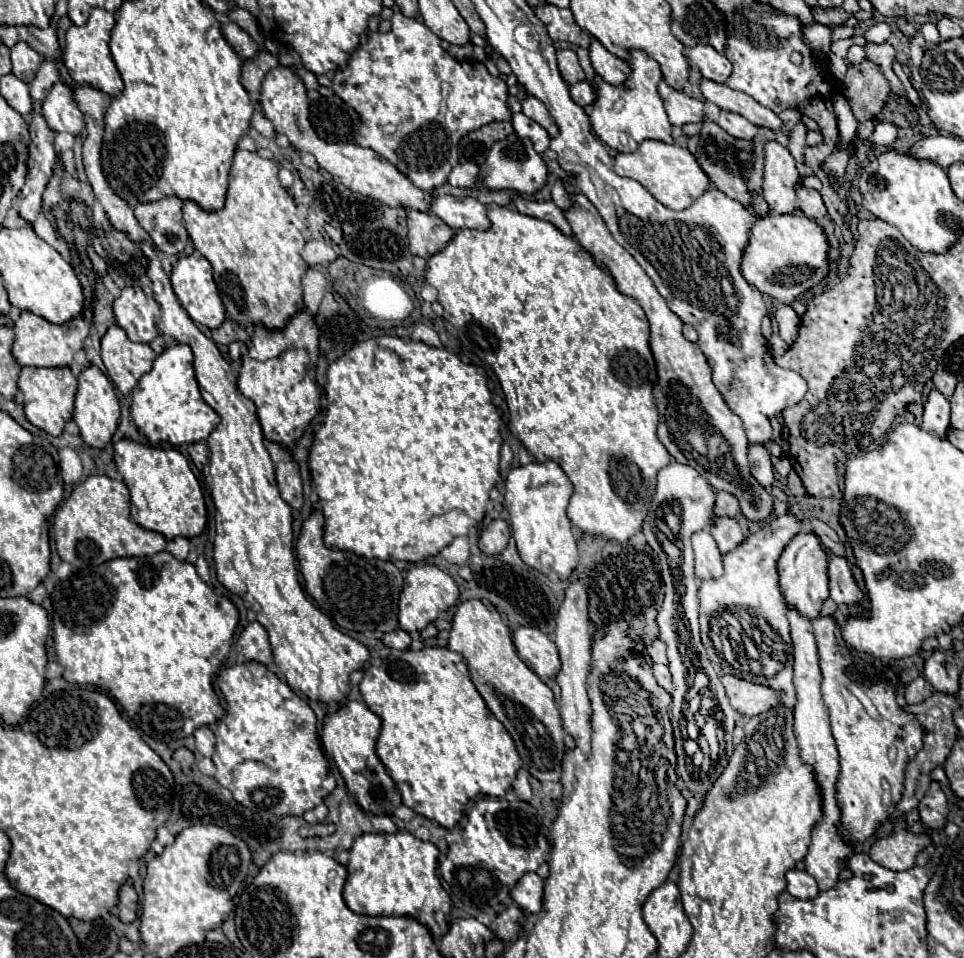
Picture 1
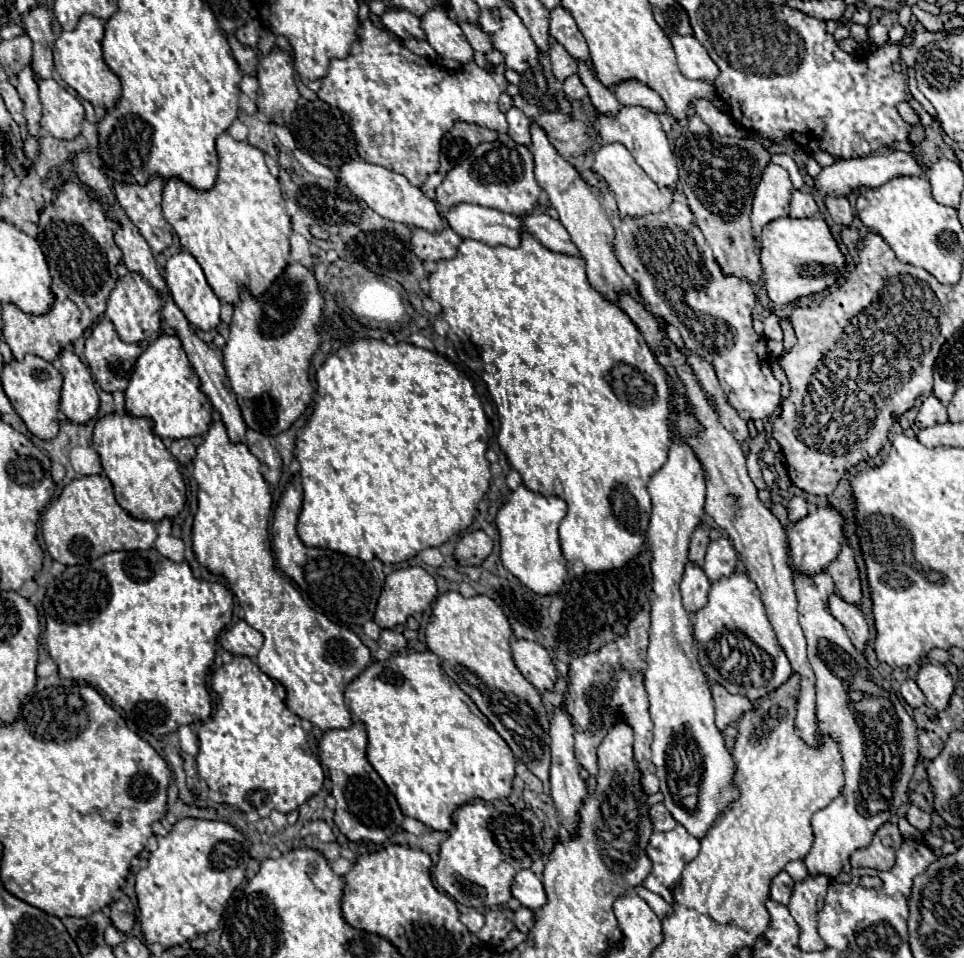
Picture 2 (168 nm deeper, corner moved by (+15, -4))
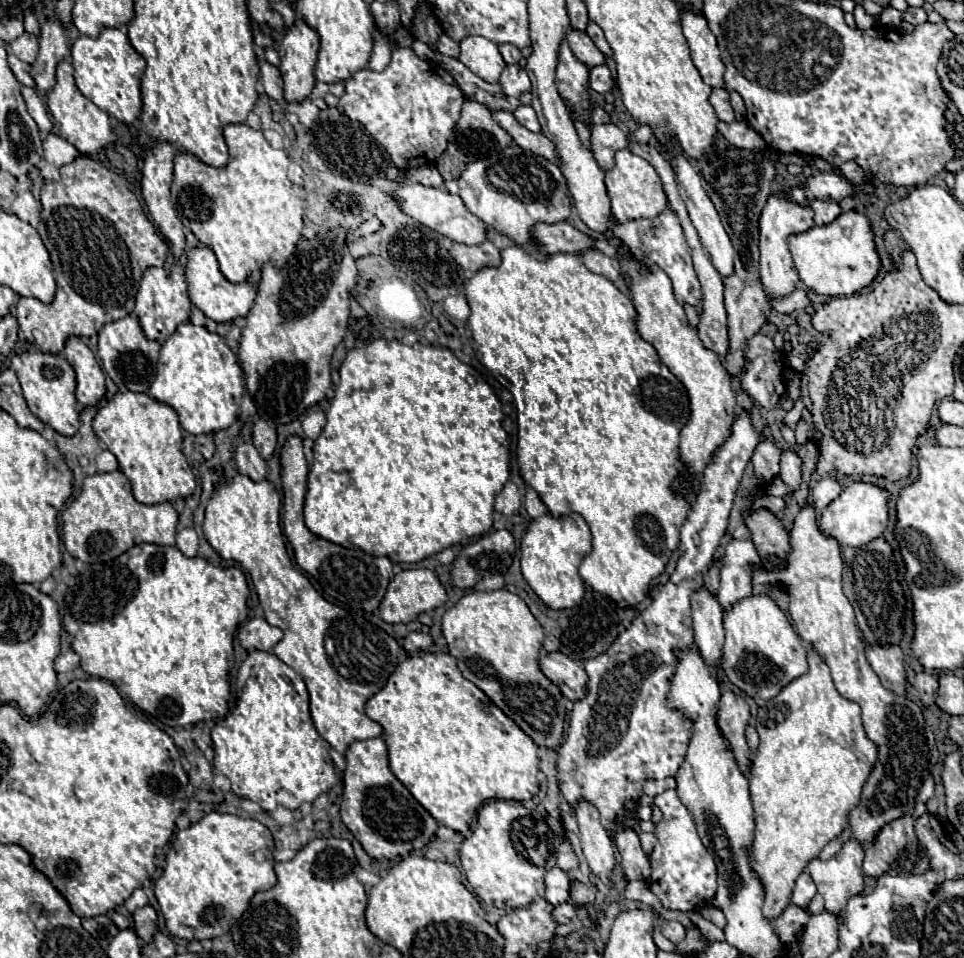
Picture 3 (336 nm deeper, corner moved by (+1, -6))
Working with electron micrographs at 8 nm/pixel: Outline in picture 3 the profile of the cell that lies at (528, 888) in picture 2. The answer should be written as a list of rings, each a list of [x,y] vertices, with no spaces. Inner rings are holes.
[[[554,866],[546,874],[546,900],[552,906],[558,906],[558,904],[564,904],[570,900],[570,878],[558,866]]]

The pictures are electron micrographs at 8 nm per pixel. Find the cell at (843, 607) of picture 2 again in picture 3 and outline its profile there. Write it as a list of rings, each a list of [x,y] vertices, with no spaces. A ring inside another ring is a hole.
[[[866,646],[866,658],[886,690],[906,696],[906,670],[900,646]]]

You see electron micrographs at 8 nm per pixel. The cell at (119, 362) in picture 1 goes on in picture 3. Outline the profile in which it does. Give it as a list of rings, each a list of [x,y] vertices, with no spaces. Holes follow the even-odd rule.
[[[128,314],[122,320],[114,320],[102,326],[102,330],[98,332],[98,356],[102,360],[102,368],[120,390],[148,392],[156,378],[160,344],[148,340],[140,328],[138,318],[134,314]]]

